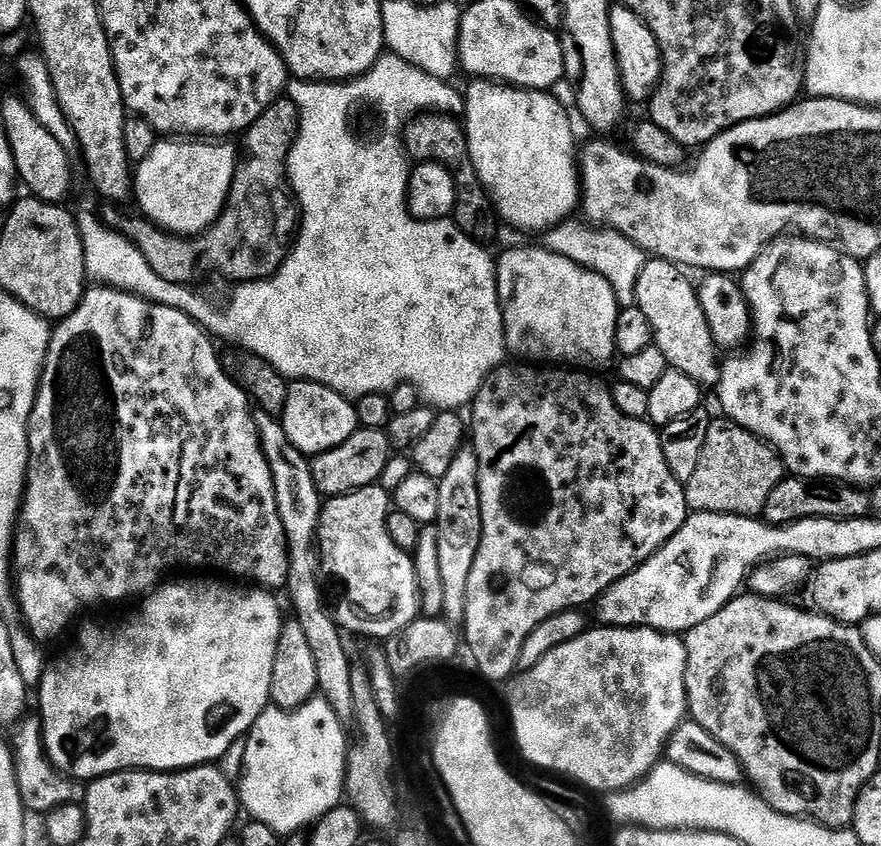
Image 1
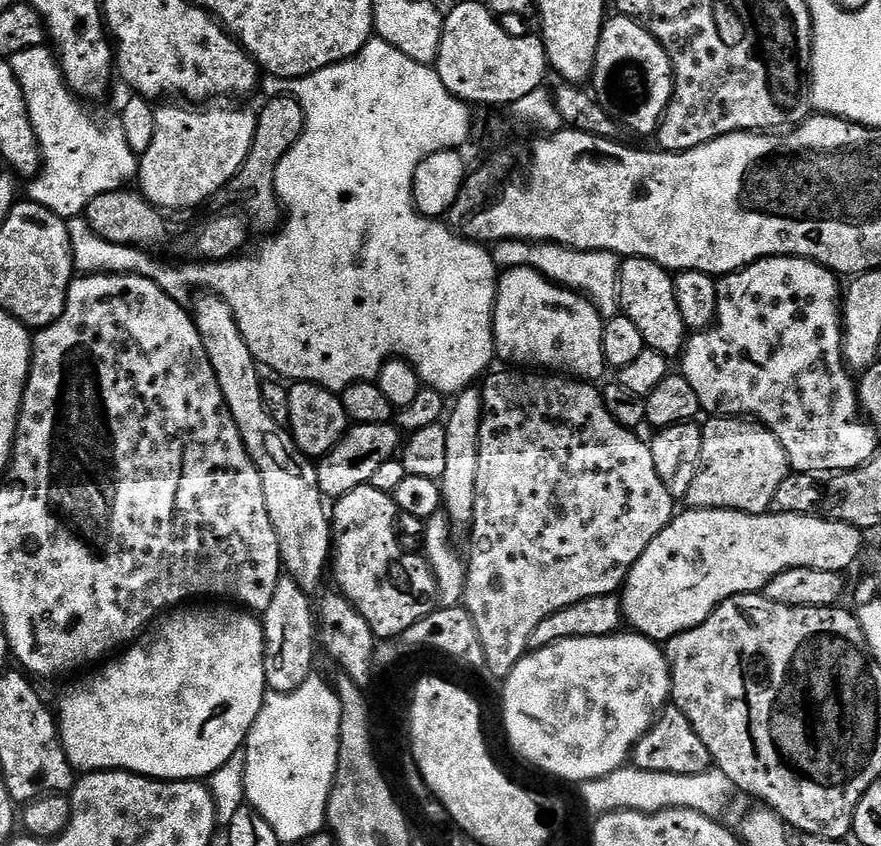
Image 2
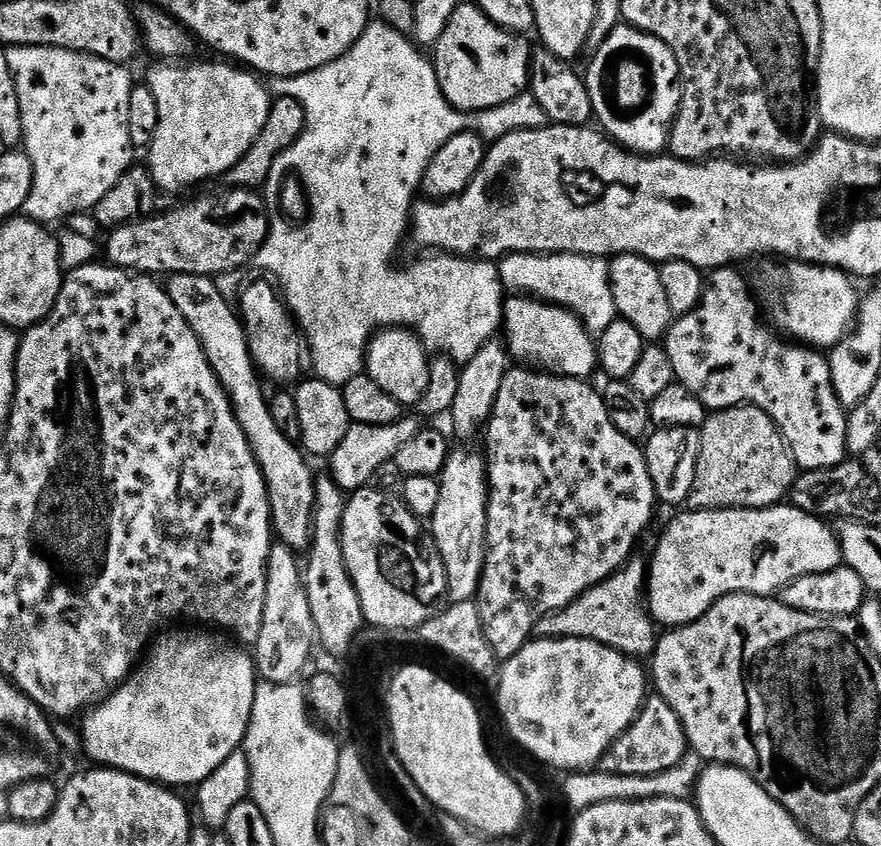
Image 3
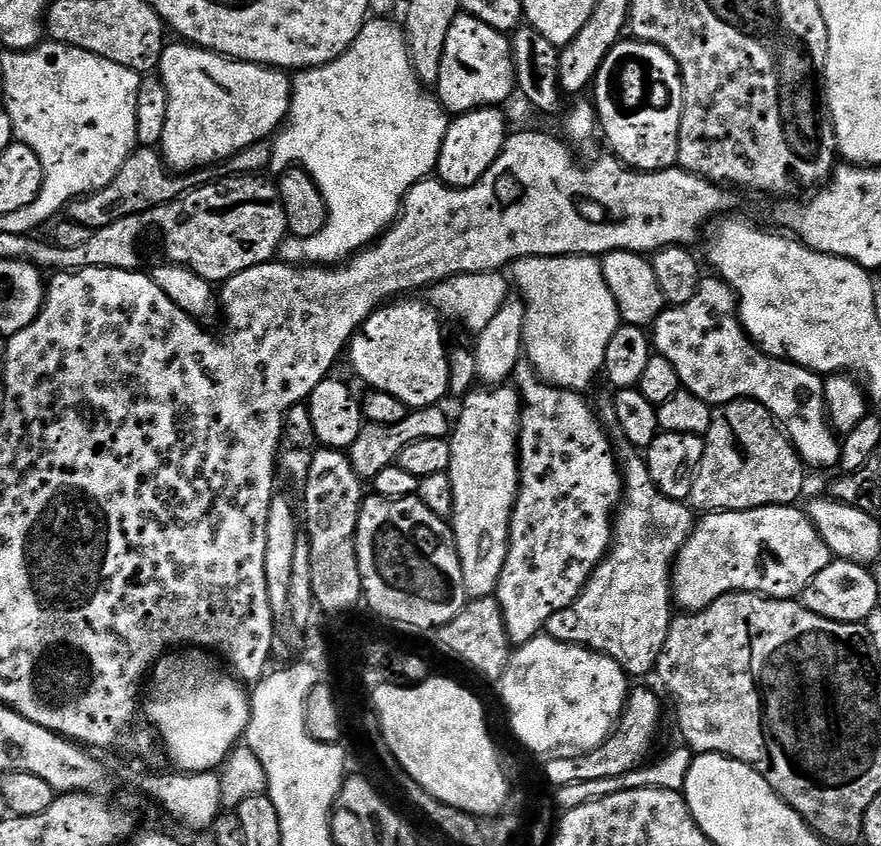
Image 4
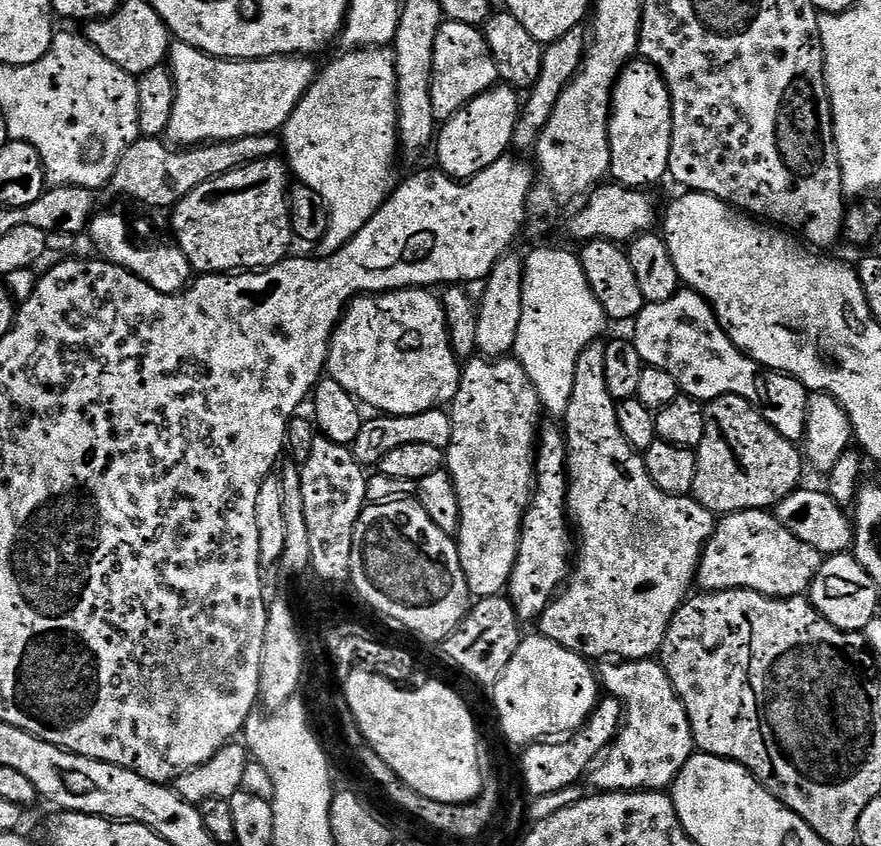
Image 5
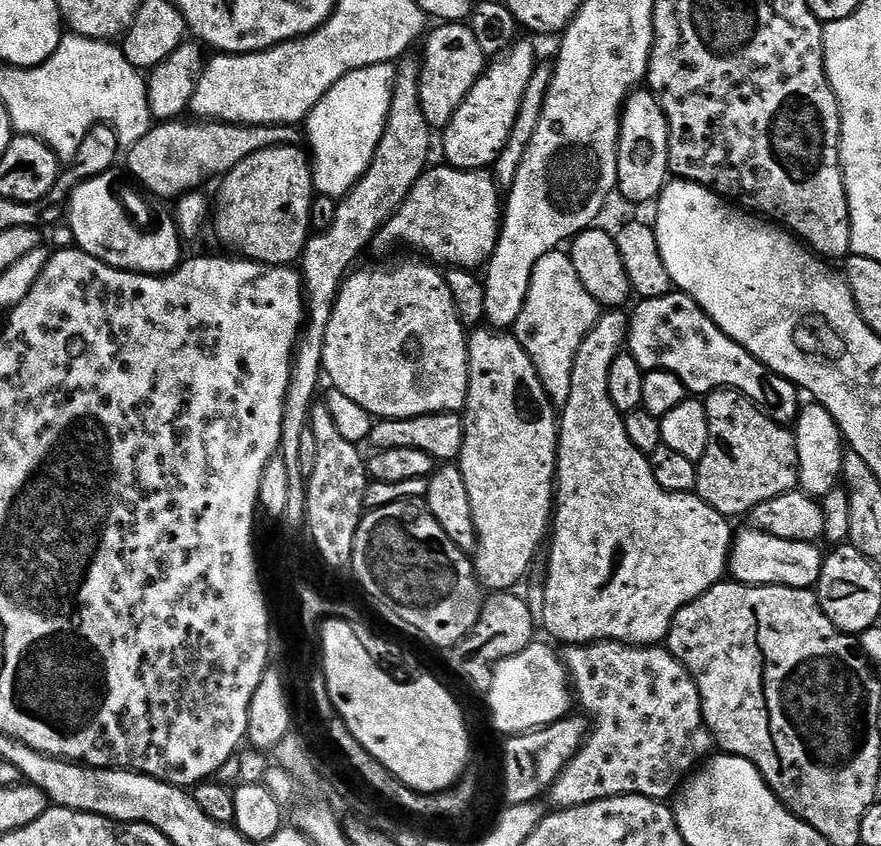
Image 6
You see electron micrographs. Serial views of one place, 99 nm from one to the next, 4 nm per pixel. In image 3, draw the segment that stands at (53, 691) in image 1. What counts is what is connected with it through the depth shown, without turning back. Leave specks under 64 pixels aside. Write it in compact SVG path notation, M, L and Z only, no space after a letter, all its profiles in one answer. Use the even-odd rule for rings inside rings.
M212 630L192 631L196 632L169 631L164 634L169 636L161 635L132 675L83 717L84 751L87 758L96 760L92 762L140 776L143 780L155 780L165 786L199 786L243 745L258 683L253 653L227 635Z

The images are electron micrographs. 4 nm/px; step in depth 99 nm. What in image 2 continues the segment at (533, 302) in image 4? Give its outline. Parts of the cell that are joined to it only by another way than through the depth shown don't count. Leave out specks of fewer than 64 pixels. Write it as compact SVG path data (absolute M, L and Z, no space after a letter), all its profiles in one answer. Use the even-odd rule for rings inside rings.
M498 240L491 245L492 260L497 269L533 268L546 279L564 288L587 296L595 304L600 315L607 318L617 315L620 306L620 265L621 257L612 252L583 252L577 248L568 248L565 244L533 242L531 240Z

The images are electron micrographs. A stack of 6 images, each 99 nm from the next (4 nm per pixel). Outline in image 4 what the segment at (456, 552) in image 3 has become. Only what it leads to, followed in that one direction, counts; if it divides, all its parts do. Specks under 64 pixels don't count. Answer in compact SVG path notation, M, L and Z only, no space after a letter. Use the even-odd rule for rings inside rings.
M480 386L463 397L460 417L455 417L450 432L452 453L448 477L452 487L450 527L456 539L458 558L462 564L462 582L469 597L493 595L508 553L508 526L516 492L520 489L518 437L520 435L520 394L512 386Z

